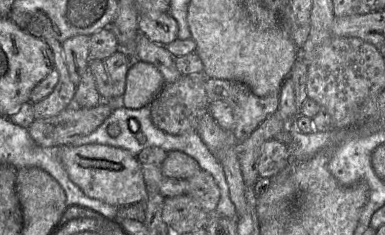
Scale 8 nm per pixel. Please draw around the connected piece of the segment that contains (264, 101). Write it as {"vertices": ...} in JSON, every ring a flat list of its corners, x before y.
{"vertices":[[205,78,204,86,210,101,224,101,233,109,235,124,231,133,238,143,279,110,279,92,258,97,239,81,216,78]]}

